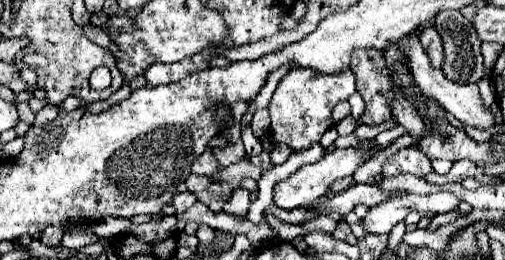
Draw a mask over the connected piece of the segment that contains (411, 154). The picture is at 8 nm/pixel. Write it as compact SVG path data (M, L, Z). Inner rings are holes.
M401 149L399 153L395 153L389 159L389 165L383 167L383 177L397 177L397 175L405 175L405 173L423 177L431 171L433 169L431 169L427 155L423 155L417 149Z

